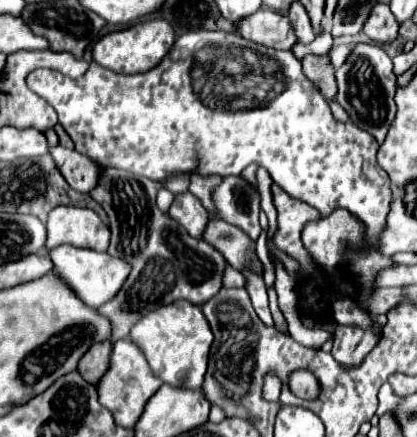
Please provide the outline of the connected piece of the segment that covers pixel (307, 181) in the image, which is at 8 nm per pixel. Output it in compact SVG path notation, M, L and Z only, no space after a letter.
M198 30L198 32L182 34L182 36L174 42L172 50L164 56L164 60L162 60L156 68L152 68L152 70L148 70L148 72L144 72L144 74L132 74L132 76L128 76L128 74L116 74L116 72L106 70L106 68L102 68L100 64L92 62L90 68L88 68L88 72L86 72L84 76L76 78L76 80L66 78L66 76L62 76L62 74L56 72L56 70L34 70L34 72L28 76L26 82L28 82L30 90L34 90L38 96L46 98L46 100L52 104L52 108L58 112L60 124L64 126L64 130L66 130L68 136L72 138L74 148L76 148L80 154L88 156L88 158L90 158L92 162L96 162L96 164L112 166L112 168L120 168L120 170L128 170L128 172L134 172L134 174L142 174L142 176L146 176L146 178L152 178L152 180L156 180L156 182L164 182L170 174L200 174L200 176L222 176L222 178L224 178L224 176L240 174L248 164L258 162L260 166L264 166L264 168L270 172L270 176L272 176L272 180L274 180L276 184L280 184L280 186L282 186L288 194L292 194L294 198L304 200L304 202L308 202L310 206L314 206L314 208L320 212L322 218L330 216L336 208L344 208L344 210L348 210L350 214L354 214L354 216L364 224L364 228L366 228L366 230L364 230L364 242L362 242L356 250L350 250L350 248L344 250L342 256L344 256L344 266L346 266L348 274L358 282L358 294L360 294L358 306L372 318L372 328L362 330L360 326L354 326L354 324L352 324L352 326L336 326L336 330L334 330L332 356L334 356L340 364L344 364L344 366L358 366L358 364L366 358L366 354L371 352L374 346L378 344L378 340L380 340L380 330L382 330L382 328L380 328L376 316L372 316L372 314L368 312L368 308L364 306L364 300L368 300L368 298L378 290L378 286L376 286L378 272L380 272L380 270L386 270L386 268L390 268L390 266L396 264L396 262L392 260L392 256L384 256L384 254L380 252L380 234L384 232L386 216L388 216L390 202L392 202L390 178L388 178L388 174L386 174L386 172L378 166L378 162L376 162L378 142L376 142L368 132L364 132L364 130L360 130L358 126L354 126L352 122L342 124L342 122L336 122L336 120L334 120L334 116L332 116L332 112L330 112L326 100L324 100L322 94L312 86L312 82L304 76L302 66L300 66L300 60L298 60L292 52L272 50L272 48L262 46L262 44L258 44L258 42L244 40L244 38L240 38L240 34L236 34L236 32L208 32L208 30Z

